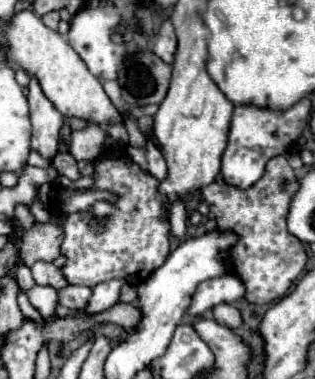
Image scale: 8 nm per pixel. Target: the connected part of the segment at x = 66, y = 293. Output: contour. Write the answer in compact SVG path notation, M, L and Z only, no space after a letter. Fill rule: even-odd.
M68 284L62 290L58 290L58 306L68 308L68 310L80 310L82 306L86 306L90 294L92 294L92 290L86 286Z

